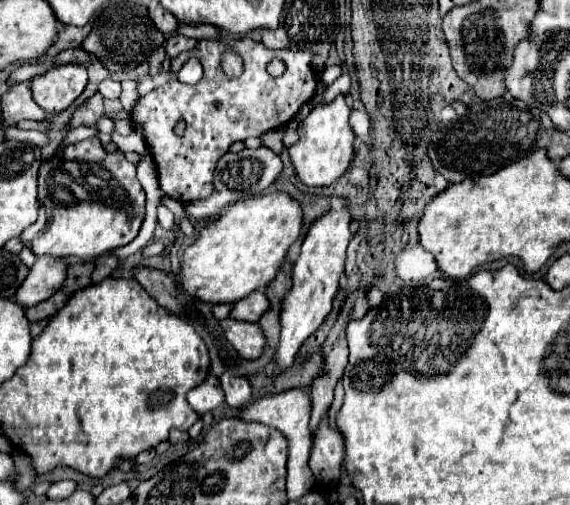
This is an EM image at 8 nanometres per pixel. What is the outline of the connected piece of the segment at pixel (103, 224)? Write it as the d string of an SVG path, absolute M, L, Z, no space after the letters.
M99 138L69 144L63 158L43 160L39 166L39 202L45 206L49 224L31 242L35 256L95 258L129 244L145 220L145 192L123 152L105 152Z

